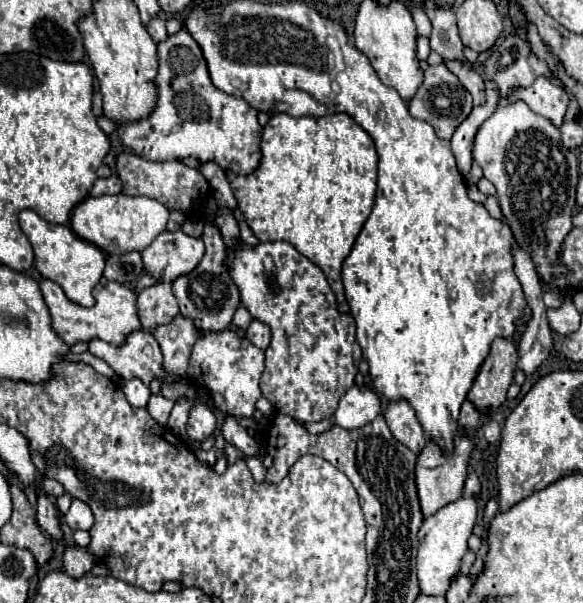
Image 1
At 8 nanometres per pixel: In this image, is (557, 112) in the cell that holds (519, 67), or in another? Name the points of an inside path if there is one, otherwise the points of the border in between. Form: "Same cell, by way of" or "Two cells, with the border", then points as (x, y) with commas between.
Two cells, with the border (505, 101), (507, 96), (515, 90), (531, 86), (539, 76), (548, 77)

